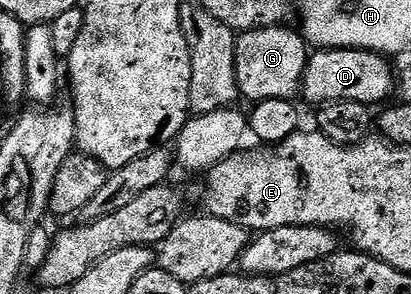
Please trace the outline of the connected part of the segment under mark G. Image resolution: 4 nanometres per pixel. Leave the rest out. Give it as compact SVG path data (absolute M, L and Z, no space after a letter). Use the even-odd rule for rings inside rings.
M282 24L271 28L244 31L238 37L235 48L235 80L237 93L242 99L246 98L249 104L256 104L263 100L290 100L296 99L301 92L301 81L309 63L311 53L304 37L296 29L288 30L288 25Z

